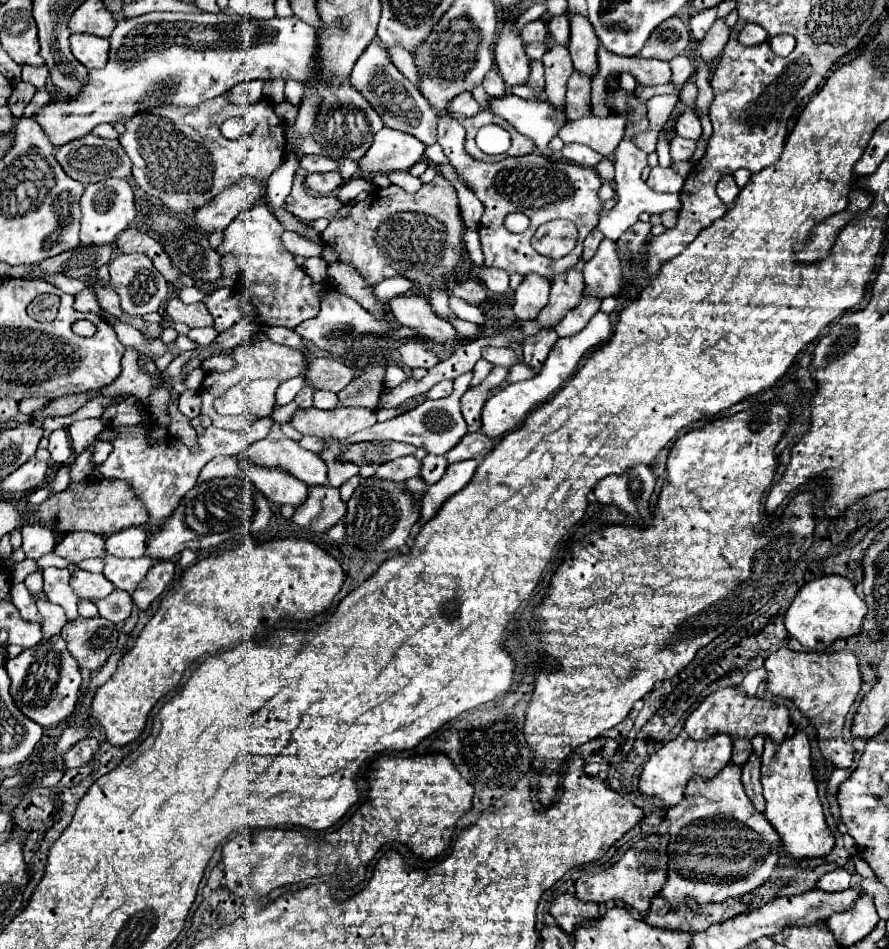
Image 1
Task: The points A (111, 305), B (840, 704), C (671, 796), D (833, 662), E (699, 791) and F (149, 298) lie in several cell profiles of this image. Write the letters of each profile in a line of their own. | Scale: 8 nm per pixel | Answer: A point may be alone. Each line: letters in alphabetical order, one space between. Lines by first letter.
A
B D
C
E
F

